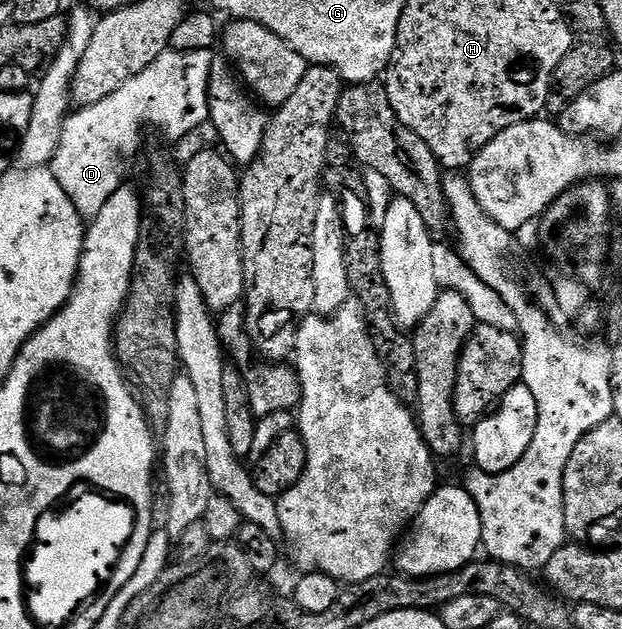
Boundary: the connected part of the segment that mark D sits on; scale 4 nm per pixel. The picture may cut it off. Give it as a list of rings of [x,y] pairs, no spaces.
[[[169,48],[106,100],[69,113],[50,169],[81,218],[96,218],[106,200],[121,189],[120,165],[124,158],[139,152],[144,126],[153,126],[176,142],[209,121],[208,77],[213,61],[213,55],[206,50],[183,54]]]

